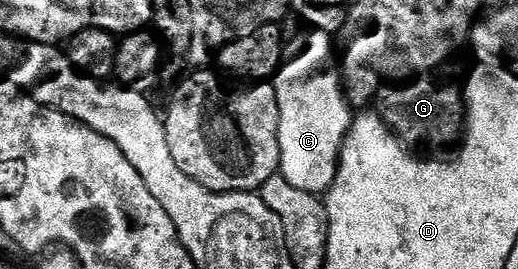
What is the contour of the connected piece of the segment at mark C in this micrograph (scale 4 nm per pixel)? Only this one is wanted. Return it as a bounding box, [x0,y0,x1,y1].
[272,30,352,197]

